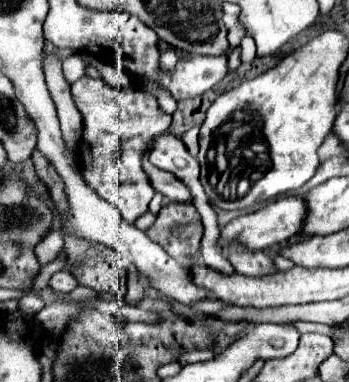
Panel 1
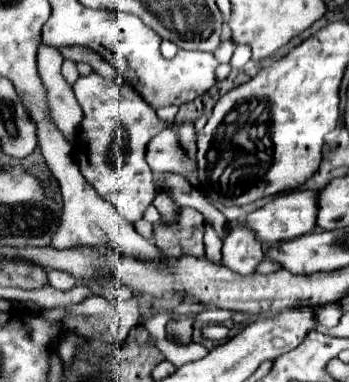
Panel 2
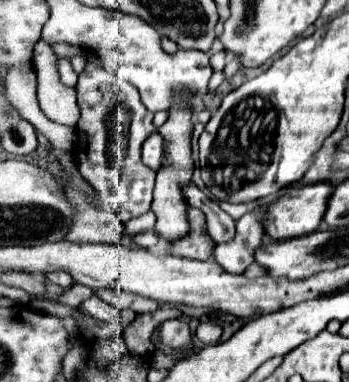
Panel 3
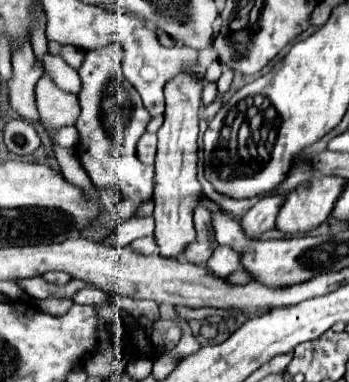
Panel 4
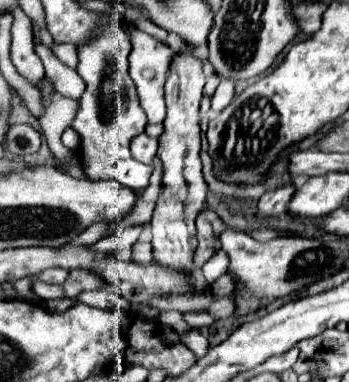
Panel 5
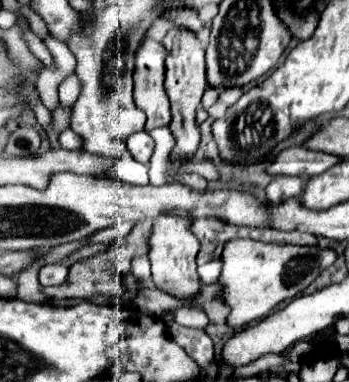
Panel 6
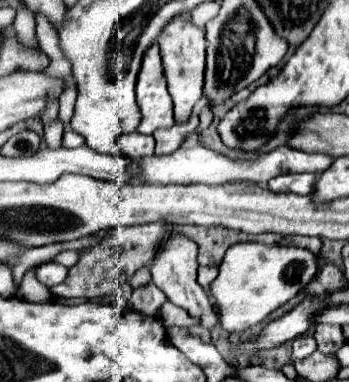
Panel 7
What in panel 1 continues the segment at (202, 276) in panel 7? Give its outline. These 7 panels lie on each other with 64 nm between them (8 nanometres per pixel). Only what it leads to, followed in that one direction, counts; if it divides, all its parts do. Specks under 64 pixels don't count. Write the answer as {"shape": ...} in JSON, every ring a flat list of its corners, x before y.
{"shape":[[240,244,228,248,228,260,232,268,244,276,264,276,274,272,272,260,264,252,248,252,248,248,240,248]]}

